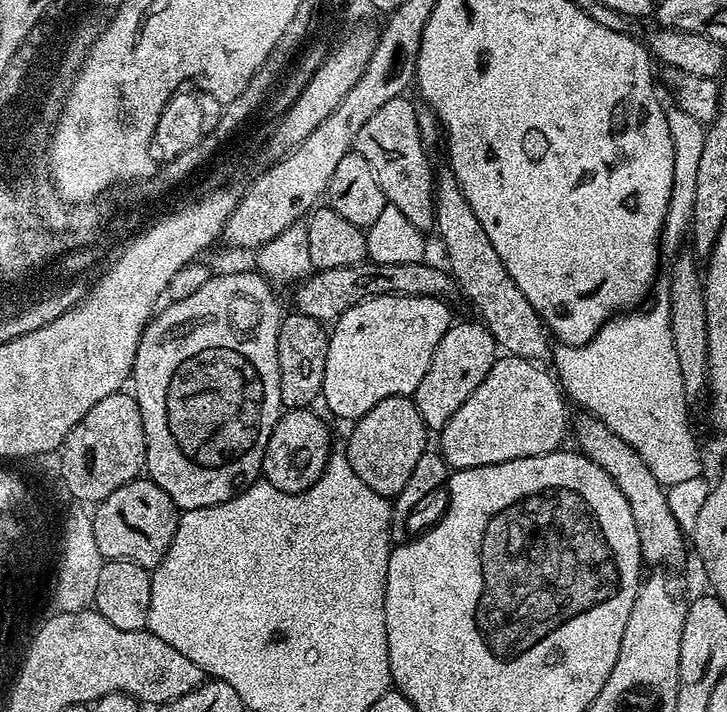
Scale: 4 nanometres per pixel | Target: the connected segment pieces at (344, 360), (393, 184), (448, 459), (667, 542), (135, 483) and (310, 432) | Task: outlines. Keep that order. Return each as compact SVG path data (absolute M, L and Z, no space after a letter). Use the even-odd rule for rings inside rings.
M372 296L350 306L330 328L322 404L334 415L355 422L386 398L412 396L430 366L430 358L434 358L434 349L442 342L442 334L454 323L448 304L438 296Z
M399 96L386 102L386 106L382 106L382 110L377 110L374 118L369 118L362 125L362 130L358 130L354 151L362 158L366 158L366 162L370 162L374 178L378 178L378 186L382 186L382 194L387 203L402 210L402 214L406 214L406 218L410 218L410 222L414 222L414 226L422 230L428 230L428 227L431 229L435 225L434 164L428 161L431 160L430 154L422 146L420 127L416 121L416 104L413 101L410 102L408 98Z
M507 354L501 355L494 362L494 366L490 366L490 374L482 378L482 386L478 386L478 390L474 390L474 394L470 394L470 398L466 398L466 402L462 402L458 410L454 410L454 418L450 418L450 422L446 422L446 426L439 429L438 451L449 469L477 468L498 462L510 462L514 458L541 456L555 452L563 445L560 443L563 442L564 435L567 432L569 435L570 432L569 405L555 375L545 368L537 361Z
M584 414L580 421L575 421L574 436L576 432L575 447L583 452L590 462L598 462L610 478L626 494L626 502L630 502L630 512L634 514L634 526L638 526L638 542L640 543L640 559L645 565L663 566L672 570L672 567L684 556L686 548L686 532L680 529L676 516L672 513L672 504L668 501L669 493L663 484L646 470L646 462L638 458L638 454L614 430L610 430L596 416ZM665 564L665 565L664 565Z
M137 478L126 482L126 486L118 486L118 490L114 490L114 494L99 501L95 508L96 512L91 513L94 542L98 542L98 550L105 560L134 562L149 570L156 569L164 561L164 556L172 545L178 519L176 503L170 498L170 494L166 494L166 490L159 488L152 480Z
M294 408L285 411L274 426L262 458L262 476L270 486L283 492L305 492L318 482L334 444L323 418L314 413L307 408Z

